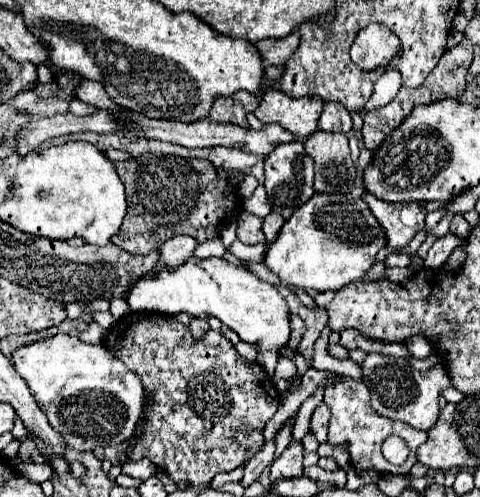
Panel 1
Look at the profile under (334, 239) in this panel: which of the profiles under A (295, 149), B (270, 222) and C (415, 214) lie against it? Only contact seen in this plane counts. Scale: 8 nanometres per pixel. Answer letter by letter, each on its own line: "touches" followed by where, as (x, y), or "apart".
A: touches (300, 206)
B: touches (278, 232)
C: touches (376, 219)

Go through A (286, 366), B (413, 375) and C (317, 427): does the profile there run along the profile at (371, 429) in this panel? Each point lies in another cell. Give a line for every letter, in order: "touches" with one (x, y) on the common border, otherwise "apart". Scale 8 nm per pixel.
A: apart
B: touches (384, 416)
C: touches (328, 420)

